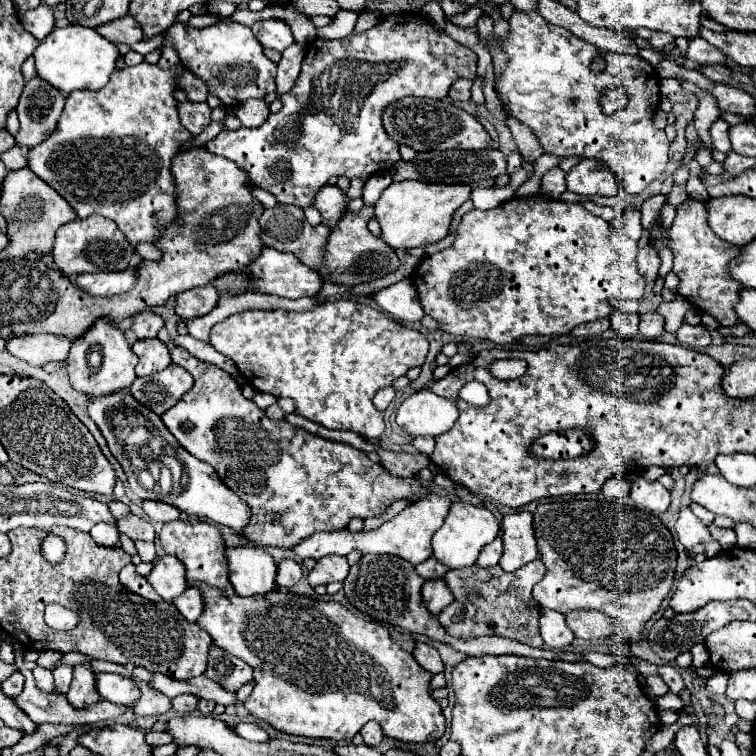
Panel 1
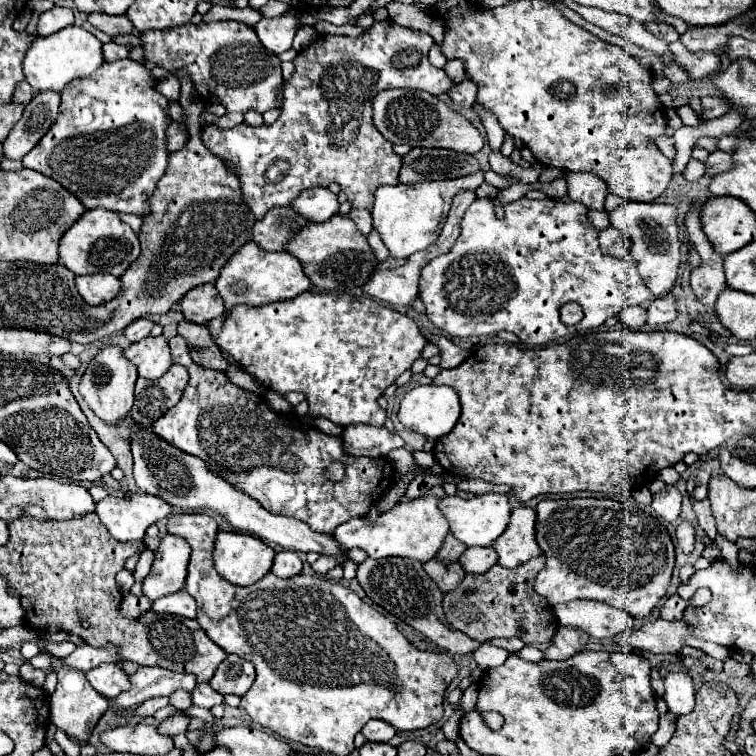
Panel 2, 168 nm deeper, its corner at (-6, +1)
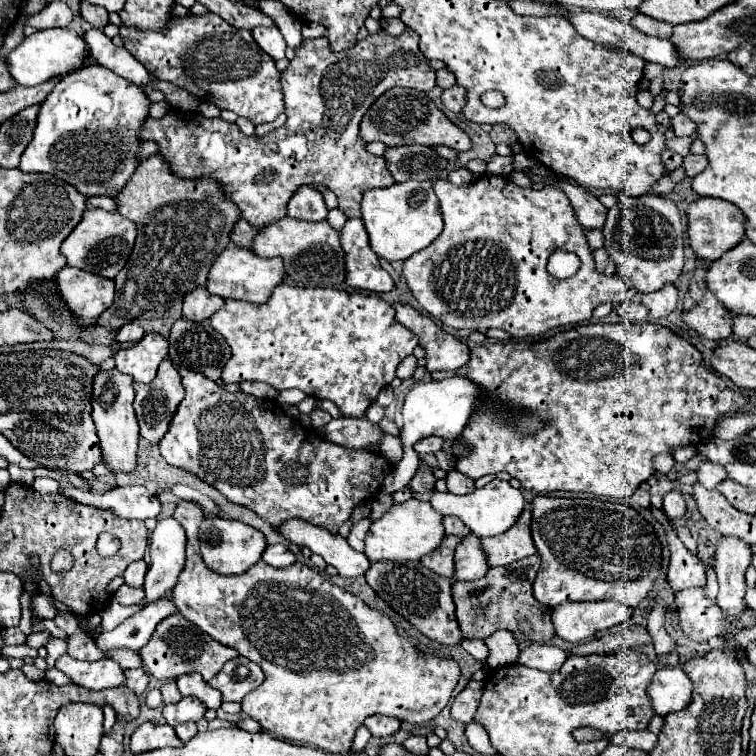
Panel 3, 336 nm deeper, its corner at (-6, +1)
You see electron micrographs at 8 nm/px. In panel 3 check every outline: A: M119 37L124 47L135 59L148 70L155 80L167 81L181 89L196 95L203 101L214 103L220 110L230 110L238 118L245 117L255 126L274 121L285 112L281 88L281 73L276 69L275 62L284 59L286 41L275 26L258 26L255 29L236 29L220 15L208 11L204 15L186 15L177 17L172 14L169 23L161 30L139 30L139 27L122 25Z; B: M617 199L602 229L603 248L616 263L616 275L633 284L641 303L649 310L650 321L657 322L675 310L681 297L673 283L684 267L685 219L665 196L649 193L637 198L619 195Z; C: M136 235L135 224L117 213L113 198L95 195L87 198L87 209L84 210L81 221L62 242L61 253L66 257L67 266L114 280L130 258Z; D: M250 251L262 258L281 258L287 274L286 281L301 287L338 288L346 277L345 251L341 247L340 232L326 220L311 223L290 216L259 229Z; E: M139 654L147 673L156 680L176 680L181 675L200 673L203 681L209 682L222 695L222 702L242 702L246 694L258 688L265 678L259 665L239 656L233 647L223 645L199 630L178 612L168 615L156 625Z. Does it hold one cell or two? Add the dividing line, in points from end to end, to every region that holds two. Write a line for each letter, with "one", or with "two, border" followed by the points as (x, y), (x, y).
A: two, border (251, 30), (253, 40), (275, 61)
B: two, border (672, 284), (668, 283), (658, 290), (638, 295)
C: two, border (87, 206), (91, 205), (116, 212)
D: one
E: two, border (238, 656), (231, 658), (209, 682)

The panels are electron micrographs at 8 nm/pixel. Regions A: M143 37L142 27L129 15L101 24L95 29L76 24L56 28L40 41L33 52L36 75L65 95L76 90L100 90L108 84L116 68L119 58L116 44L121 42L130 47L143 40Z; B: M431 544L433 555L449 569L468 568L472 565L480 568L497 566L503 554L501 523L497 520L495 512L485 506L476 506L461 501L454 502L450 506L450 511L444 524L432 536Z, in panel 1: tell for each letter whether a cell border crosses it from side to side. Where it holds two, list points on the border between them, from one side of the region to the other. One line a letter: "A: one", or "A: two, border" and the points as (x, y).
A: two, border (94, 29), (105, 38), (115, 44)
B: two, border (501, 531), (479, 551), (474, 562), (475, 564)

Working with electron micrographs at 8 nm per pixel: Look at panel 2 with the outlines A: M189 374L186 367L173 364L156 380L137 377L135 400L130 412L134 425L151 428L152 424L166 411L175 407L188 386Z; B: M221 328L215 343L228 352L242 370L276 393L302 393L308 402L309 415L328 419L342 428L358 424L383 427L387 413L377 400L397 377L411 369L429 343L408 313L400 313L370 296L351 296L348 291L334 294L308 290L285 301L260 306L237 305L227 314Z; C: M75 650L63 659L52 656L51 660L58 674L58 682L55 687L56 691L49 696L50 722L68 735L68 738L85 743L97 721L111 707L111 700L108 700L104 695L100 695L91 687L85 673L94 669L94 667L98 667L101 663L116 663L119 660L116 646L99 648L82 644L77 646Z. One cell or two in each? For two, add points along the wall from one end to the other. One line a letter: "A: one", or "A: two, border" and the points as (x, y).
A: one
B: one
C: two, border (62, 659), (59, 664), (61, 666), (80, 670), (84, 674)

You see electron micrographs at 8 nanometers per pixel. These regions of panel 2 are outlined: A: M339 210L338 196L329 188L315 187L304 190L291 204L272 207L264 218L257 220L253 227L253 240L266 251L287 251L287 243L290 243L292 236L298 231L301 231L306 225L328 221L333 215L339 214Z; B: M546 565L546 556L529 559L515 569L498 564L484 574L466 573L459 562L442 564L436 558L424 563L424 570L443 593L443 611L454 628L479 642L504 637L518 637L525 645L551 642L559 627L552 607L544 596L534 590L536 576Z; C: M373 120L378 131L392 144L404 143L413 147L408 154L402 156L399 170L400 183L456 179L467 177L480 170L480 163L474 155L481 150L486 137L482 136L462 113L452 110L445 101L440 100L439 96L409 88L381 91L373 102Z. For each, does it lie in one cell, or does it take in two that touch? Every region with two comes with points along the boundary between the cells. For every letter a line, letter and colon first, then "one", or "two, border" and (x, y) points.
A: two, border (291, 203), (291, 206), (311, 223)
B: two, border (466, 573), (452, 590), (443, 594)
C: two, border (413, 147), (442, 147), (473, 155)

